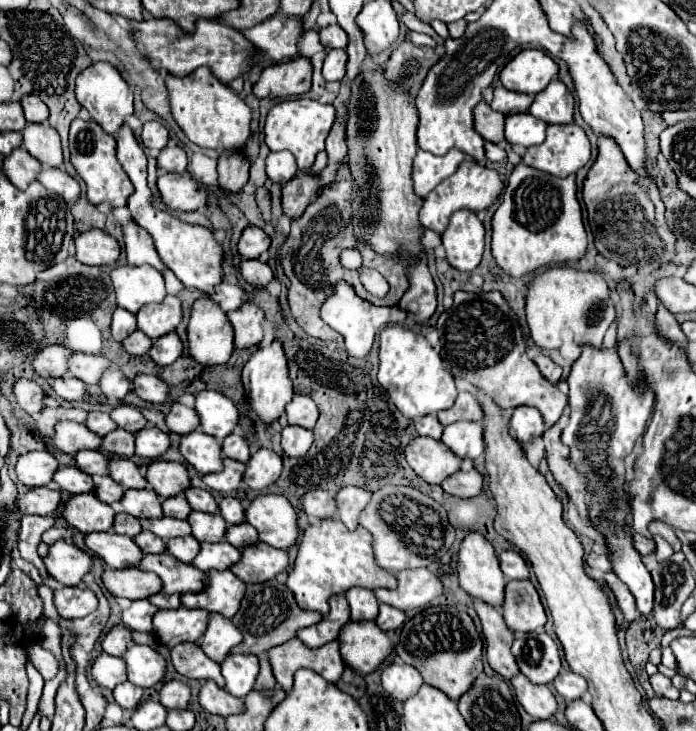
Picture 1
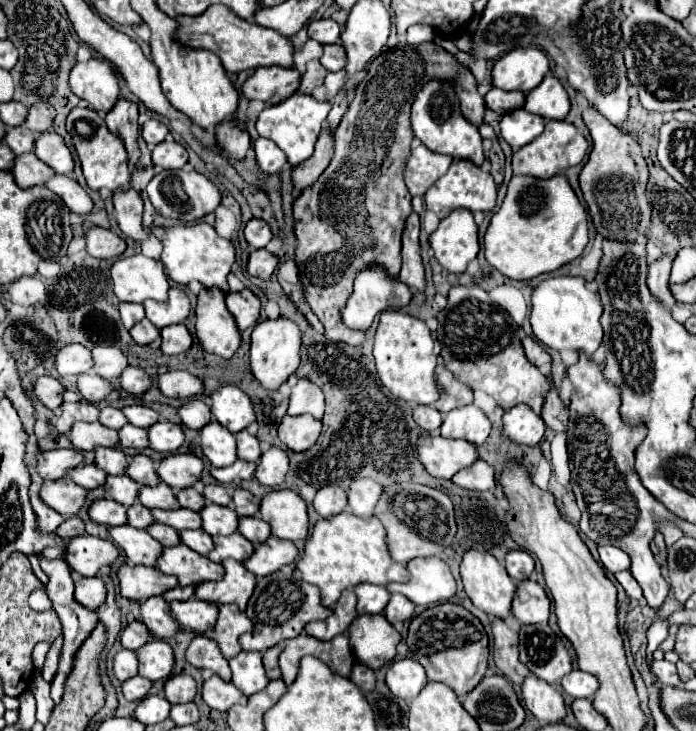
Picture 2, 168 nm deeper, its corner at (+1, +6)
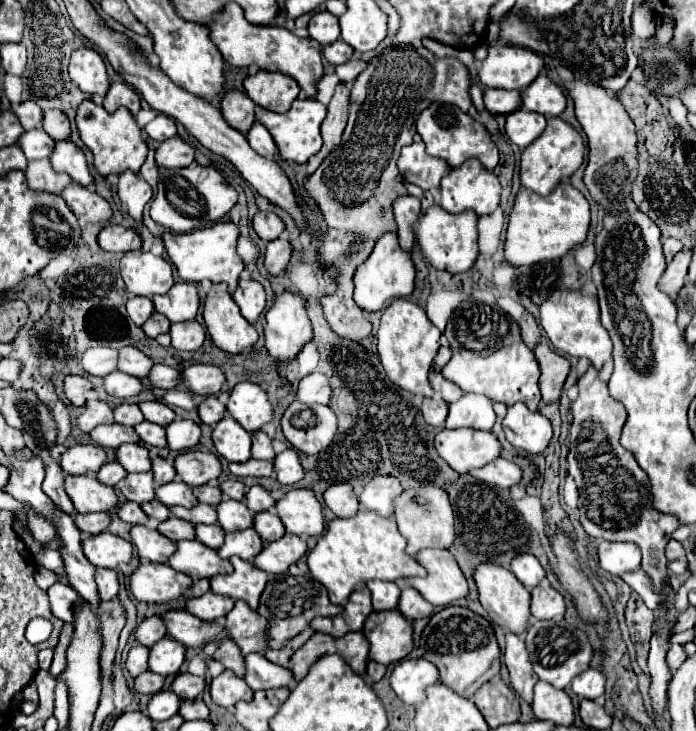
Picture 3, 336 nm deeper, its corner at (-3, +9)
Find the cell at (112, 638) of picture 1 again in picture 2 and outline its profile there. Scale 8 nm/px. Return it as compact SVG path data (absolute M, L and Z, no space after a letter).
M131 621L129 625L123 627L123 631L121 631L121 635L119 635L119 641L121 641L121 645L123 645L125 649L137 651L143 643L149 641L149 637L151 637L151 635L149 635L149 631L147 631L147 627L145 627L143 623Z

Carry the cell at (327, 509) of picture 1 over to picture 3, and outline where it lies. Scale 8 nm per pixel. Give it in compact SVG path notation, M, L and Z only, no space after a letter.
M347 482L333 484L325 490L325 504L337 514L337 516L353 516L359 512L359 500L353 492L353 486Z

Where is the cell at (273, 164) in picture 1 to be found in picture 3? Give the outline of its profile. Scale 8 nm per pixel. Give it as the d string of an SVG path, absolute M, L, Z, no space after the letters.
M253 122L253 126L249 128L249 132L245 134L249 146L261 154L261 156L267 156L267 158L275 158L277 156L277 150L275 150L275 142L269 134L269 130L261 124L261 122Z

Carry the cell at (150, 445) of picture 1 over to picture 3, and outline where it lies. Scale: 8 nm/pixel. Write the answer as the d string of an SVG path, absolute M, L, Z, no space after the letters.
M175 418L171 426L167 426L167 442L171 450L189 450L199 444L201 438L201 428L193 420L183 420Z

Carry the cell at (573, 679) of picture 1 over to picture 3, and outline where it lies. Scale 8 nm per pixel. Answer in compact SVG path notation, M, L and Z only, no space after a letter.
M585 670L583 674L575 676L575 680L571 682L571 690L579 696L579 698L587 698L587 700L597 700L599 696L605 694L605 674L601 670Z

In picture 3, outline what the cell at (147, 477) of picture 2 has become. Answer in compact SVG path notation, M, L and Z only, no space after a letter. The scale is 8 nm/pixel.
M155 458L153 460L153 474L155 474L155 484L157 486L167 484L167 482L175 480L175 476L177 476L175 466L171 466L165 458Z

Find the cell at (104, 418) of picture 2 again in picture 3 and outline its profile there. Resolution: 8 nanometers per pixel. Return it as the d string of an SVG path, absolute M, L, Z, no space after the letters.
M123 402L113 410L113 414L115 414L115 422L123 426L137 426L139 422L143 422L143 414L137 404Z

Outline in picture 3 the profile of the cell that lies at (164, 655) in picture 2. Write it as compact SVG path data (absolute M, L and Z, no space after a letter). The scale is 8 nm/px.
M165 636L149 652L149 670L161 676L177 674L185 660L185 646Z

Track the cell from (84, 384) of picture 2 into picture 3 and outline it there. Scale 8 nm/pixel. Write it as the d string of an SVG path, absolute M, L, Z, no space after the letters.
M111 372L109 376L105 376L105 390L109 396L115 398L133 398L143 390L143 384L135 376L123 372Z

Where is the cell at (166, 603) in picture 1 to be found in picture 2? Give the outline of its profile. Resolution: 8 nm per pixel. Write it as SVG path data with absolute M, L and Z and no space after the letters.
M173 587L173 589L169 589L169 591L165 591L163 593L163 599L165 601L187 601L187 599L191 599L193 597L193 591L195 591L195 587Z

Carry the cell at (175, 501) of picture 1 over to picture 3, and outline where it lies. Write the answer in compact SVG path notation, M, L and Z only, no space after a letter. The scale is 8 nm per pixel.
M203 484L199 488L193 488L193 494L199 498L199 502L211 504L211 506L217 506L223 500L223 492L217 484Z

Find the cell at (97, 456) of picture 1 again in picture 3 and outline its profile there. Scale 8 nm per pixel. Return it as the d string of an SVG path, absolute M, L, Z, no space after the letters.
M123 444L121 448L117 448L117 462L127 472L149 472L151 470L149 450L143 444Z

